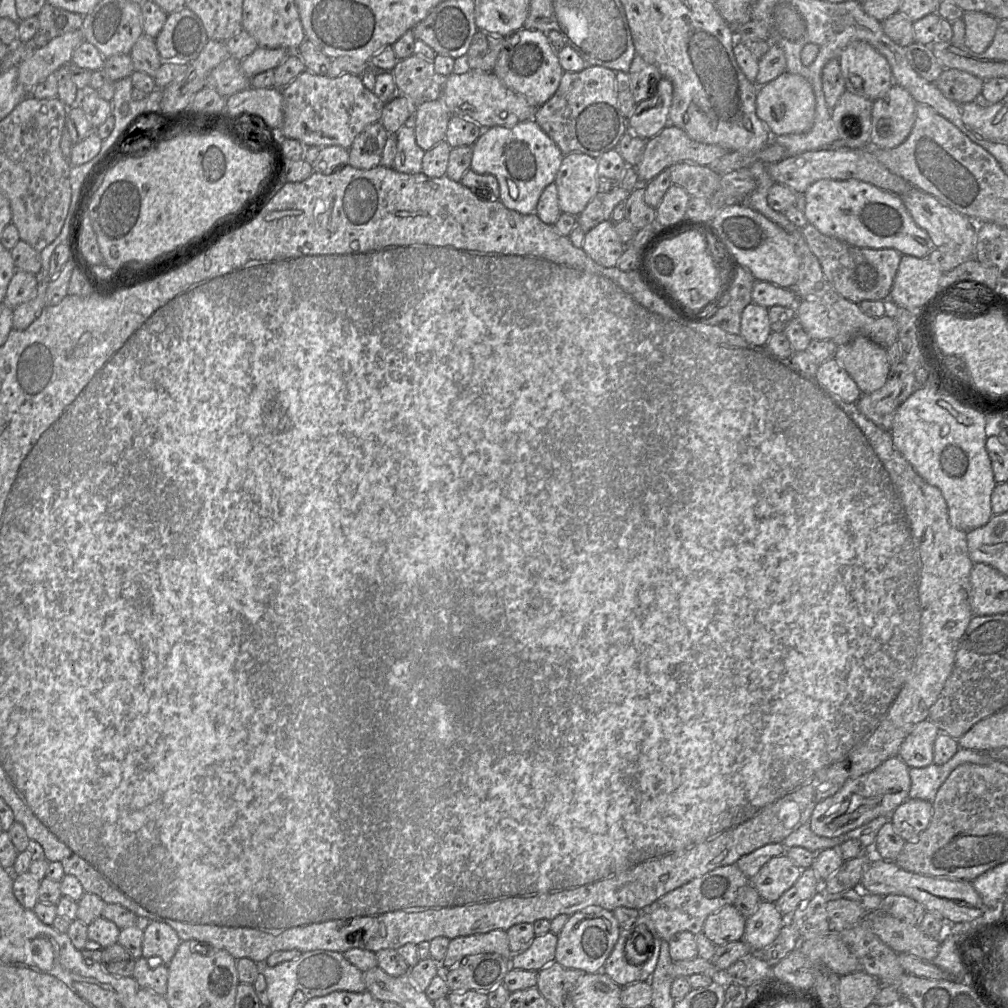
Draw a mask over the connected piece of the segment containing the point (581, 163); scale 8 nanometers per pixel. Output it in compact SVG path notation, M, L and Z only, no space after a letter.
M583 153L563 157L555 184L561 212L578 216L598 193L598 159Z

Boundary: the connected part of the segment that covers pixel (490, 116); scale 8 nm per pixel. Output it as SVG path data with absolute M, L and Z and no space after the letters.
M471 70L457 74L448 75L441 88L441 101L450 115L457 115L469 119L478 124L482 129L494 126L512 127L520 122L533 120L539 107L530 105L526 99L507 88L492 72Z

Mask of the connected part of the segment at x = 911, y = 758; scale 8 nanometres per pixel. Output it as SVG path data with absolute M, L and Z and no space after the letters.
M929 719L919 722L902 742L898 756L909 768L933 763L934 742L940 730Z

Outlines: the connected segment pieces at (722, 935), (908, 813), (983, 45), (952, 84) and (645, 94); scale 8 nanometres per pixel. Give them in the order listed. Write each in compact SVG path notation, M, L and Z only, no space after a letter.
M734 904L725 905L707 917L702 932L714 945L722 946L742 940L745 923Z
M907 798L890 814L890 822L895 832L908 842L928 827L932 808L931 802Z
M965 12L963 16L965 22L965 42L964 45L976 54L985 52L992 43L999 20L983 12Z
M944 69L935 82L946 98L959 103L974 102L984 83L985 80L957 69Z
M637 54L634 56L628 71L631 93L636 104L652 97L662 75L659 70L645 62Z

